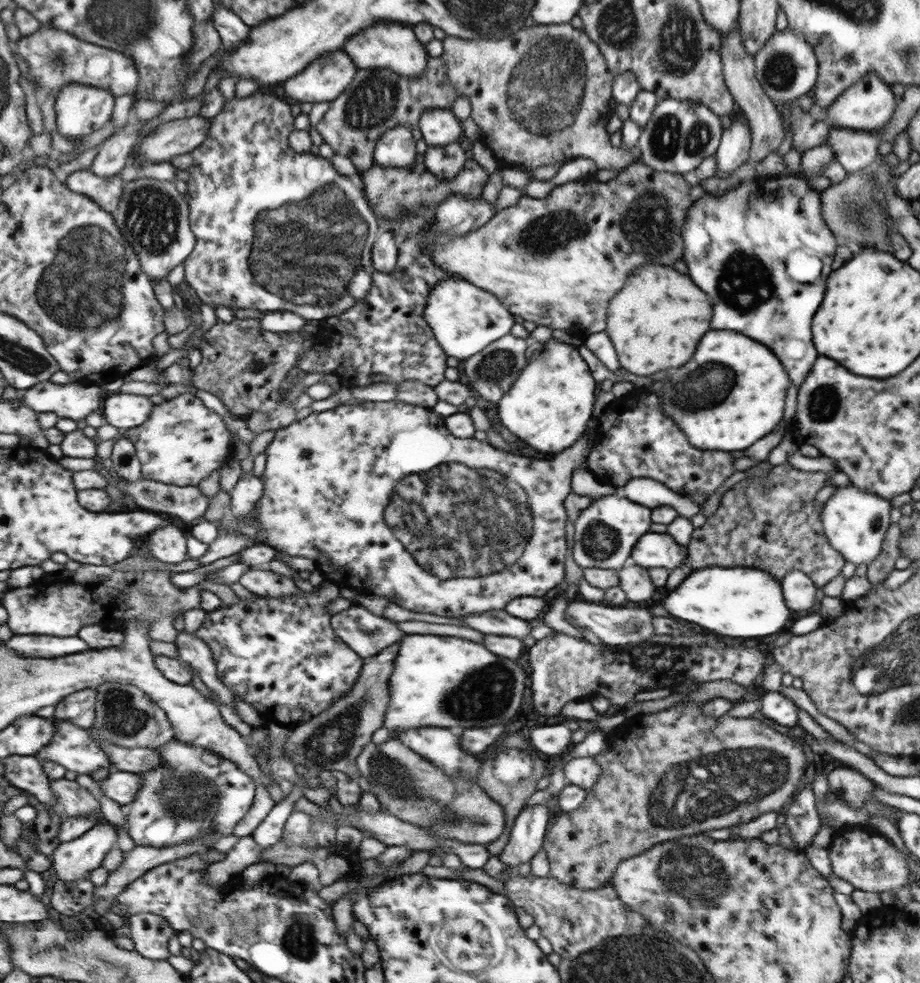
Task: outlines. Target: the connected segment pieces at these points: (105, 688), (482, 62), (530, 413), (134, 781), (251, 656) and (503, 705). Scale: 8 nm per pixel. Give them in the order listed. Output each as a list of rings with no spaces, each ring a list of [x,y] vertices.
[[[106,682],[98,690],[98,720],[90,729],[96,741],[107,740],[124,748],[158,749],[176,739],[176,729],[166,710],[141,688],[121,682]]]
[[[562,22],[562,24],[544,25],[544,26],[525,26],[518,32],[511,34],[506,38],[500,38],[500,40],[464,40],[464,38],[458,38],[458,36],[446,35],[443,40],[444,54],[441,56],[442,60],[447,64],[447,76],[448,82],[451,83],[451,87],[459,94],[468,98],[471,103],[471,117],[477,123],[480,128],[481,141],[490,147],[495,154],[496,159],[501,163],[502,167],[522,167],[526,169],[534,170],[540,166],[548,166],[551,164],[564,165],[568,160],[574,160],[580,156],[584,158],[591,158],[597,165],[598,169],[616,170],[622,171],[627,166],[630,166],[634,162],[641,162],[641,148],[639,144],[635,147],[628,148],[622,144],[616,148],[611,143],[611,138],[606,132],[606,122],[610,118],[610,112],[612,103],[612,72],[610,72],[606,58],[602,58],[602,50],[594,40],[583,29],[573,27],[569,22]]]
[[[553,337],[540,351],[534,352],[525,366],[510,390],[499,400],[500,422],[532,448],[548,452],[546,457],[555,458],[570,449],[574,442],[578,444],[586,433],[586,424],[594,408],[596,382],[590,376],[588,364],[580,358],[578,348]]]
[[[114,770],[106,780],[98,780],[105,795],[122,807],[128,807],[138,799],[143,789],[141,773]]]
[[[324,583],[315,593],[292,596],[294,600],[262,597],[242,600],[231,606],[222,604],[206,615],[202,626],[195,632],[212,647],[218,661],[219,677],[235,694],[249,703],[269,721],[277,720],[295,728],[312,722],[330,710],[338,701],[351,693],[360,680],[364,658],[339,635],[333,626],[333,615],[328,604],[340,598],[337,584]]]
[[[408,634],[400,640],[400,650],[394,662],[394,671],[389,680],[390,702],[383,722],[392,735],[400,730],[424,726],[460,726],[463,729],[486,728],[502,724],[516,714],[526,688],[526,674],[516,661],[498,658],[486,650],[483,644],[454,636],[432,634]]]

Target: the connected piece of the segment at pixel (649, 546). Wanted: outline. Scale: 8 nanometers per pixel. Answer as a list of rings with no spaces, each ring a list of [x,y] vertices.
[[[651,532],[644,534],[644,542],[636,546],[636,554],[631,554],[632,563],[648,570],[665,568],[671,572],[682,567],[687,556],[687,546],[676,543],[671,535]]]

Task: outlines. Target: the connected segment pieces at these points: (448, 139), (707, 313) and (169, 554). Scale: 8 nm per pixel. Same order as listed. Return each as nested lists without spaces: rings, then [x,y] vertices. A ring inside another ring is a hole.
[[[450,109],[428,110],[419,122],[420,132],[430,147],[456,143],[463,132],[462,123]]]
[[[648,264],[633,270],[626,290],[620,290],[608,305],[606,334],[610,337],[622,368],[638,376],[652,376],[660,370],[680,368],[692,360],[704,332],[710,330],[712,304],[708,296],[670,266]]]
[[[172,523],[160,528],[146,541],[152,546],[154,558],[163,563],[180,564],[189,560],[189,533],[180,530],[178,526],[173,526]]]

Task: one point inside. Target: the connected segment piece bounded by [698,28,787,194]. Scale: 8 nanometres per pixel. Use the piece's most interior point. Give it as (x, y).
(767, 120)

